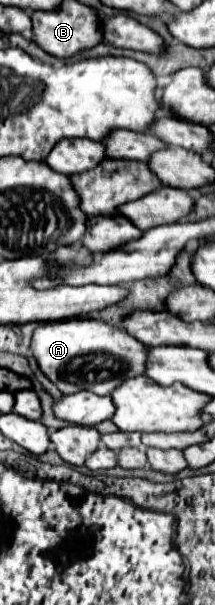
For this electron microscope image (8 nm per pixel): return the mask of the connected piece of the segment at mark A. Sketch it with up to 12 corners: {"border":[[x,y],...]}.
{"border":[[99,318],[43,322],[31,342],[63,394],[107,396],[147,348]]}

